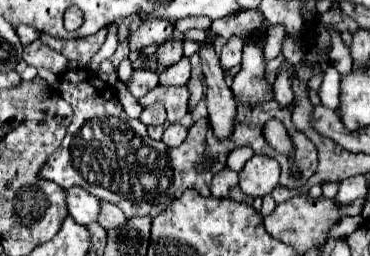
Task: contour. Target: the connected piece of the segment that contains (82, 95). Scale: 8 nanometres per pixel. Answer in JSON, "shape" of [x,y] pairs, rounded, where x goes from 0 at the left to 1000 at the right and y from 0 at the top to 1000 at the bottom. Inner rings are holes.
{"shape":[[[184,273],[157,313],[151,352],[168,352],[168,383],[189,398],[200,430],[200,461],[178,516],[173,555],[162,578],[130,617],[119,688],[162,719],[168,734],[216,727],[232,750],[265,766],[281,789],[314,797],[346,852],[362,844],[427,844],[465,781],[476,781],[492,750],[524,734],[546,766],[568,766],[568,703],[573,672],[611,648],[611,609],[638,570],[676,570],[692,602],[719,602],[746,617],[762,648],[757,727],[768,734],[811,734],[859,656],[859,594],[846,559],[805,516],[789,484],[789,430],[795,398],[762,422],[741,383],[703,398],[697,414],[670,414],[638,391],[638,469],[632,508],[616,539],[595,547],[562,477],[562,461],[541,461],[530,484],[514,492],[508,539],[481,570],[459,578],[438,547],[422,555],[400,531],[395,492],[378,469],[351,469],[319,398],[314,352],[276,320],[265,289],[238,273]],[[730,461],[751,461],[778,523],[800,563],[800,641],[816,664],[816,695],[795,703],[784,688],[784,633],[773,609],[724,578],[708,539],[708,500]],[[546,641],[573,641],[562,664],[541,672]]]}

